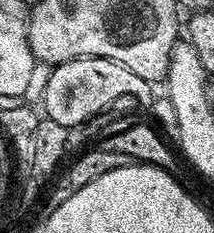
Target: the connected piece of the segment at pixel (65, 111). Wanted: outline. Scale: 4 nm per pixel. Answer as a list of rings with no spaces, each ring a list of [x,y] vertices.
[[[80,57],[50,68],[47,87],[43,91],[40,104],[45,105],[43,113],[46,118],[54,120],[68,131],[73,131],[76,125],[99,116],[104,109],[111,108],[116,101],[121,101],[124,97],[130,97],[141,105],[151,104],[153,89],[154,86],[150,82],[139,79],[135,71],[123,67],[123,63],[115,63],[115,59]]]

